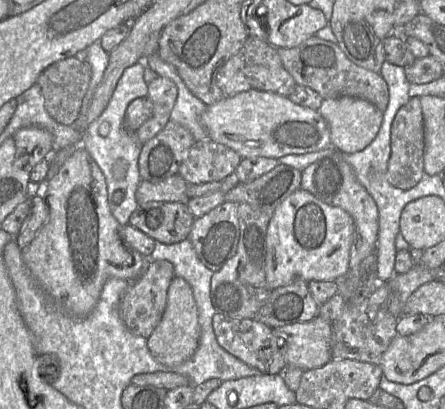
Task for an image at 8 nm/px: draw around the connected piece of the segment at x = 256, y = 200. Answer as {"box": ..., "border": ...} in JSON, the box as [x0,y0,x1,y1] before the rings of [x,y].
{"box":[225,164,301,214],"border":[[[279,164],[249,183],[239,183],[225,194],[225,201],[247,203],[253,208],[273,214],[283,200],[301,188],[301,180],[301,171]]]}

